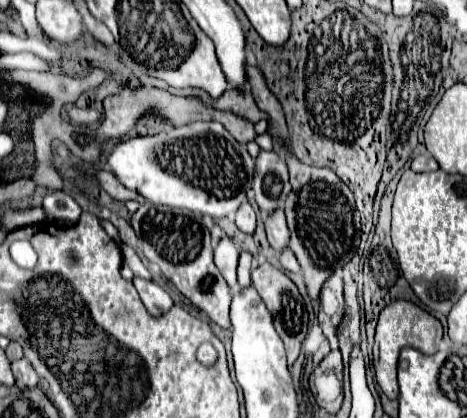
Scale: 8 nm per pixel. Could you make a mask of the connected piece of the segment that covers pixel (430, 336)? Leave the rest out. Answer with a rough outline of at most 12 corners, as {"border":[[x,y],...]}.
{"border":[[395,300],[379,314],[373,364],[387,398],[399,396],[397,358],[411,346],[435,354],[441,322]]}

